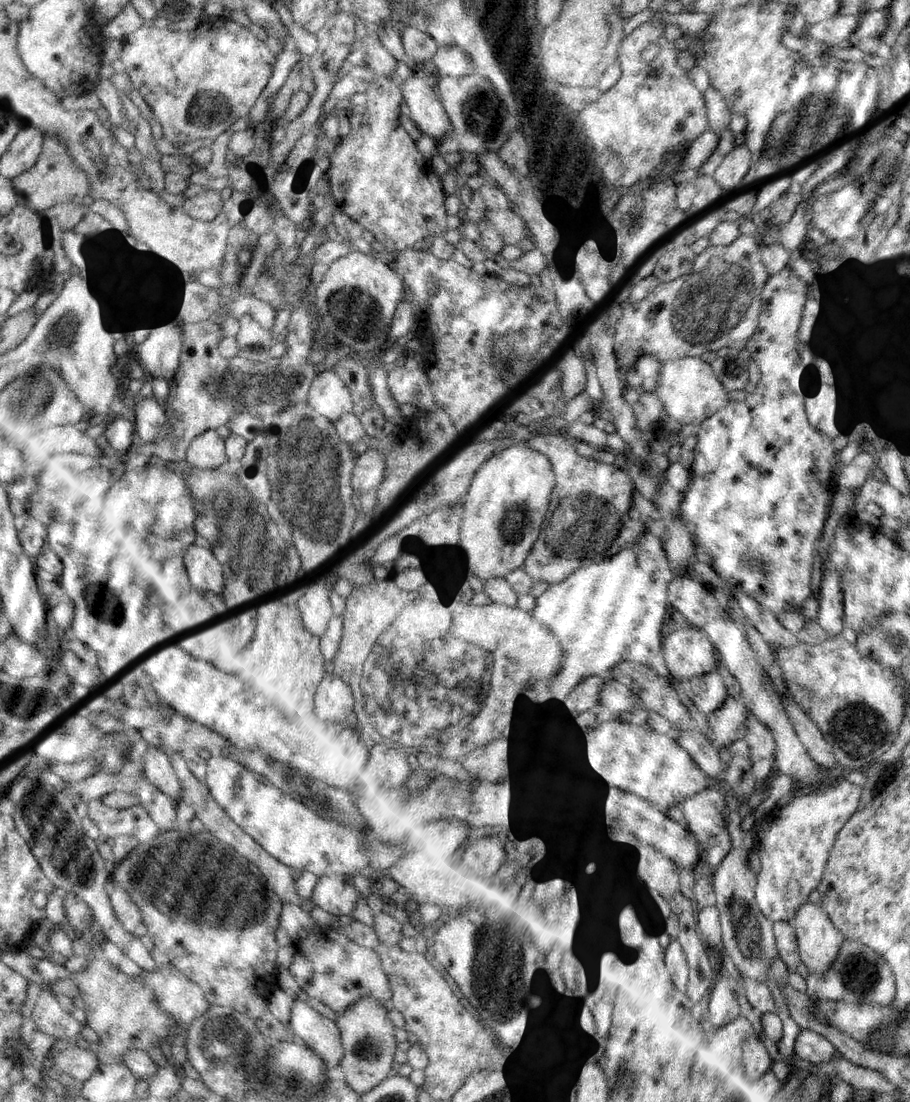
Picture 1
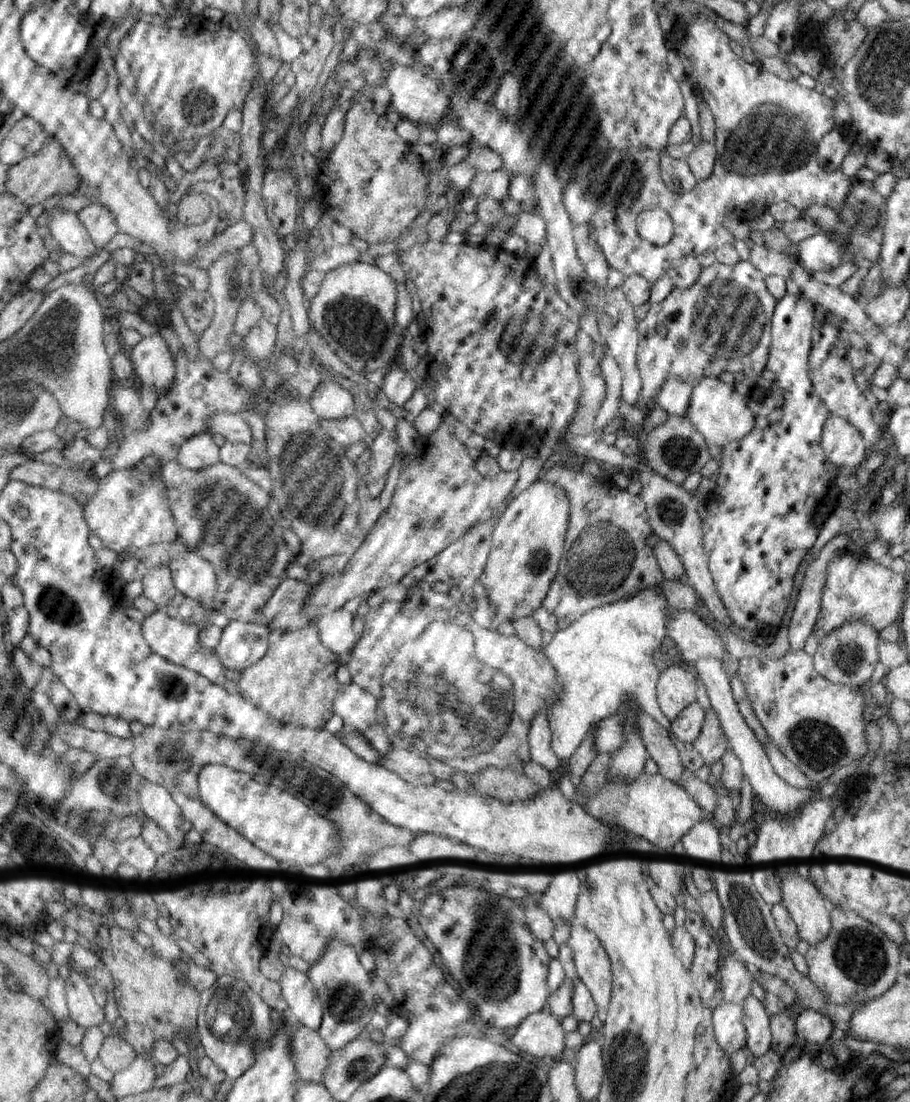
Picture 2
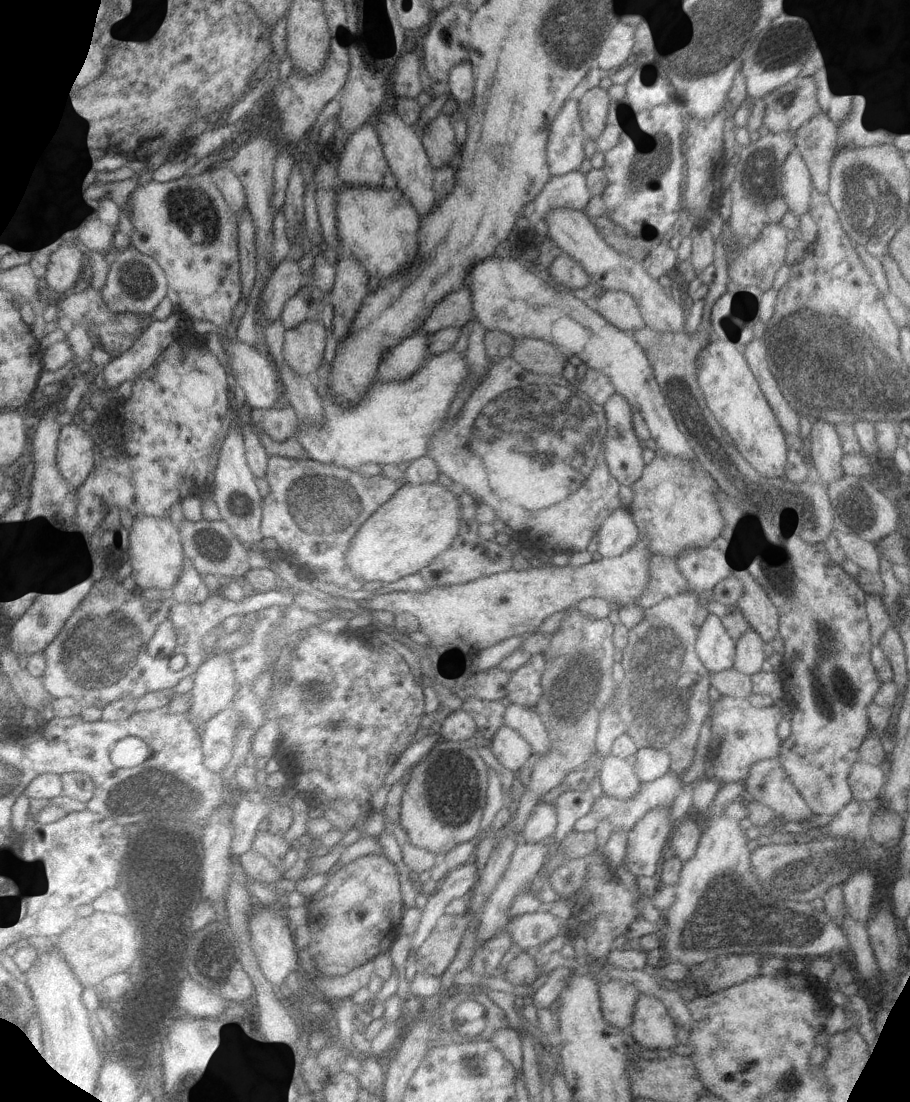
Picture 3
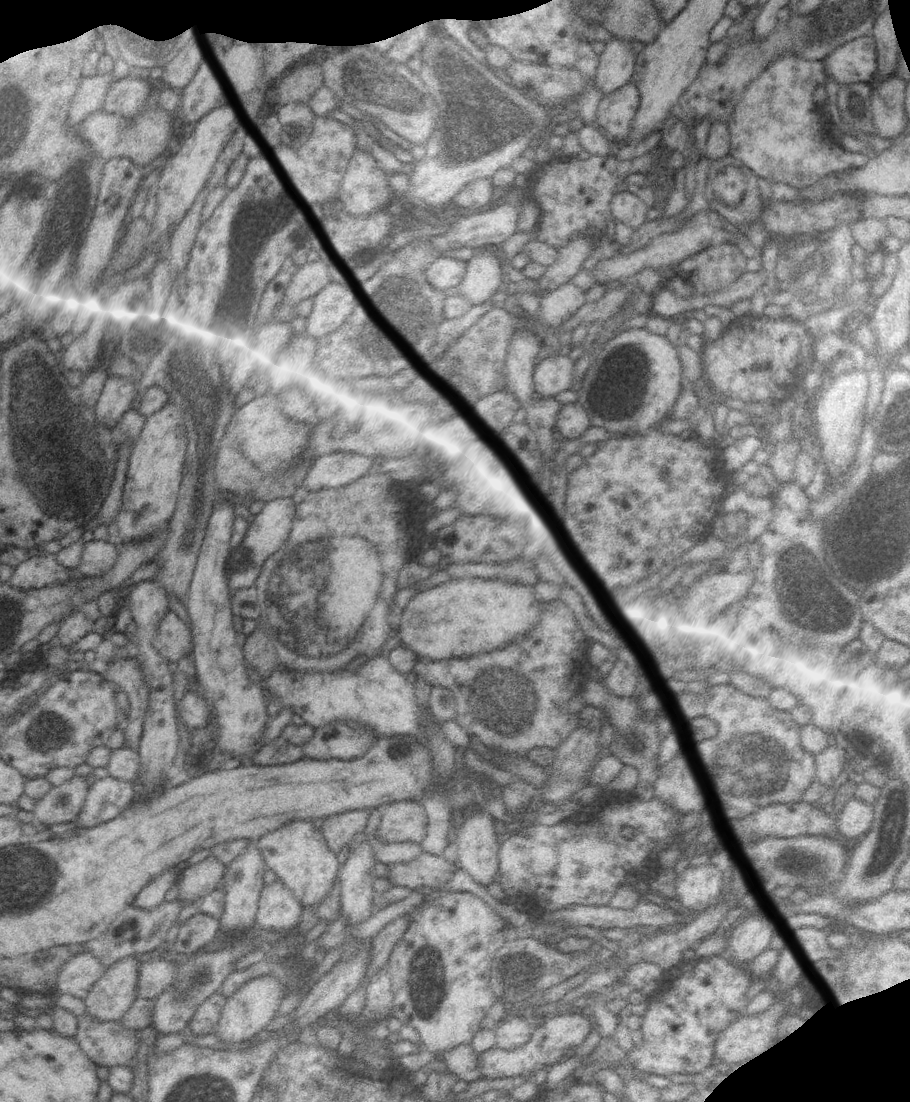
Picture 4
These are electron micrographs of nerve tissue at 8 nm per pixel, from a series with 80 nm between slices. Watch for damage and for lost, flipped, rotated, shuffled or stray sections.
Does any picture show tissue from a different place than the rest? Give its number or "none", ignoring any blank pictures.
none

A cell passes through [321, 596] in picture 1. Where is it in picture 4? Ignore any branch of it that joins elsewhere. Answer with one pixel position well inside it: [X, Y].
[332, 472]

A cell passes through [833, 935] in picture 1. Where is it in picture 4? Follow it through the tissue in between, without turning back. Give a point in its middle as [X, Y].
[245, 1013]

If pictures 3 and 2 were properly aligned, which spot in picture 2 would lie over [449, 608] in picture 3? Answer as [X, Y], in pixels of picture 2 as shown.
[458, 499]

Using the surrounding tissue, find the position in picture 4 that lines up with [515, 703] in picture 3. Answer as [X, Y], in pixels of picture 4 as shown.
[513, 408]

